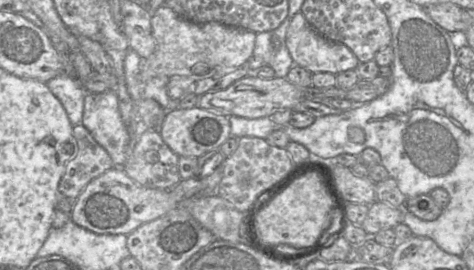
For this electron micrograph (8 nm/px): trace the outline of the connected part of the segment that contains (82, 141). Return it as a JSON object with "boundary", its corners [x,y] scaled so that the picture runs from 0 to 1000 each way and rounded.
{"boundary":[[[175,463],[154,467],[152,496],[162,522],[165,563],[139,611],[118,730],[118,774],[143,793],[181,685],[241,619],[228,563]]]}

